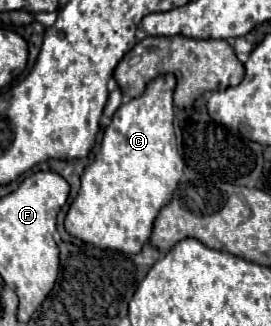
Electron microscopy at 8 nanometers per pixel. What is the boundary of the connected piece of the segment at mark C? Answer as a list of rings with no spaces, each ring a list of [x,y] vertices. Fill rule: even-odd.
[[[161,75],[147,85],[141,97],[135,97],[117,109],[109,127],[103,133],[101,151],[95,157],[95,161],[89,167],[85,167],[79,195],[71,203],[69,213],[65,217],[65,229],[69,235],[79,237],[81,241],[91,243],[99,249],[113,249],[129,255],[139,253],[143,245],[149,241],[153,223],[161,207],[167,205],[167,201],[171,201],[185,167],[173,127],[173,92],[176,84],[177,80],[173,75]]]

